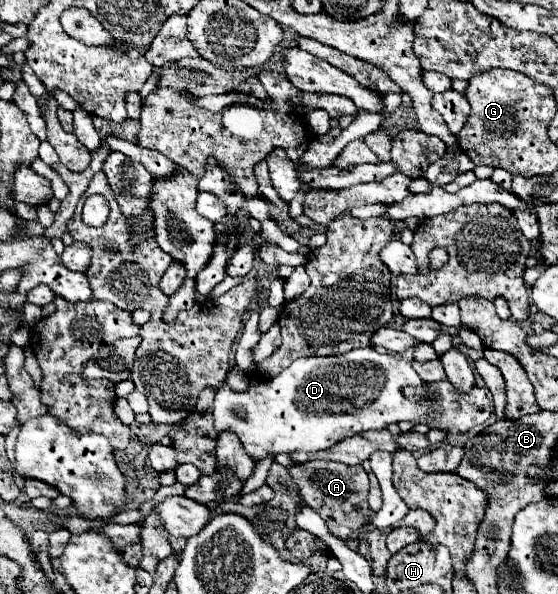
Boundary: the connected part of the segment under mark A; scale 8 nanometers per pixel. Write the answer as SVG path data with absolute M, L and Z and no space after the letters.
M304 462L290 466L290 478L294 478L294 484L298 486L298 492L302 494L302 500L314 508L326 522L332 536L340 538L342 542L348 542L356 538L358 542L364 540L364 536L370 532L370 516L368 516L368 474L362 466L344 466L340 462Z

